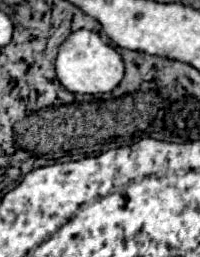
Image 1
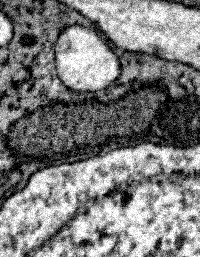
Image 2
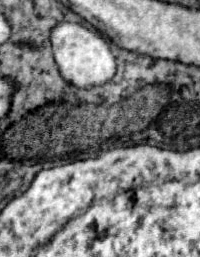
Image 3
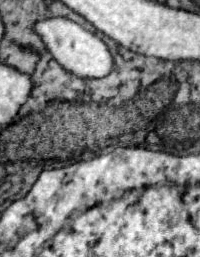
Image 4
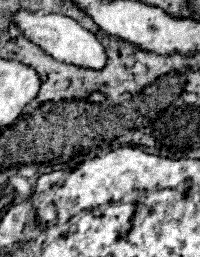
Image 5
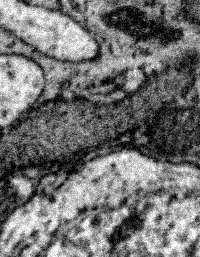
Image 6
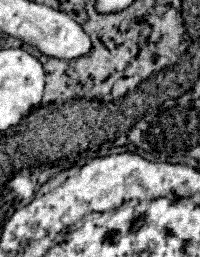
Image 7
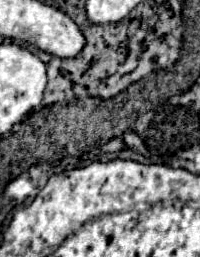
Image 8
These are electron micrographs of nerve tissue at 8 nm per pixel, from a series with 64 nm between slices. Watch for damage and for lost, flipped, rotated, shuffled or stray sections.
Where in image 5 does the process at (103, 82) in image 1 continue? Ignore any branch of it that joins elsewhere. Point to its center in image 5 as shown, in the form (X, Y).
(66, 40)

